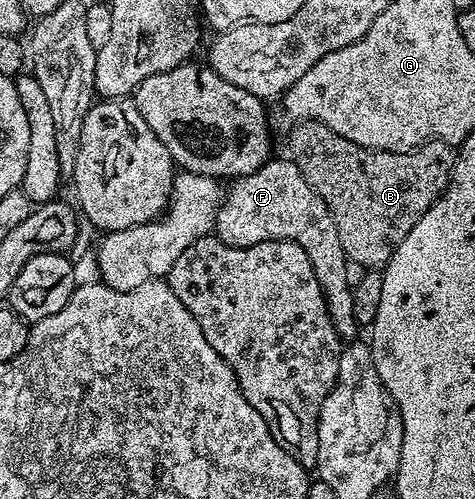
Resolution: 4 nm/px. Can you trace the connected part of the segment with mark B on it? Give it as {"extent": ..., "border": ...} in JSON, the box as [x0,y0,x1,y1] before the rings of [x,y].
{"extent":[288,121,455,269],"border":[[[322,121],[297,123],[292,128],[288,156],[327,203],[345,256],[366,269],[384,267],[399,243],[407,239],[407,231],[449,188],[455,149],[447,141],[434,139],[408,153],[388,153],[363,149],[343,139],[343,135],[335,135]]]}

